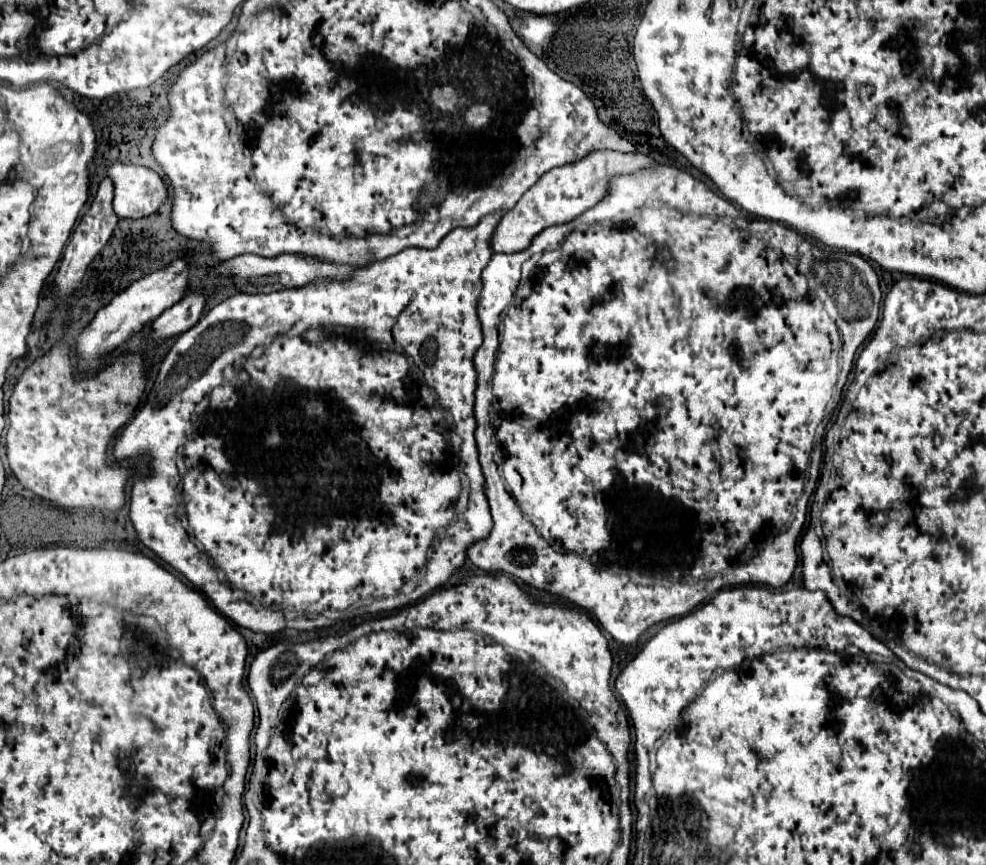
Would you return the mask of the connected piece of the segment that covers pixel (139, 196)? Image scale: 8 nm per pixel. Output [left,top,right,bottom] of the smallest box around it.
[106,162,166,218]

